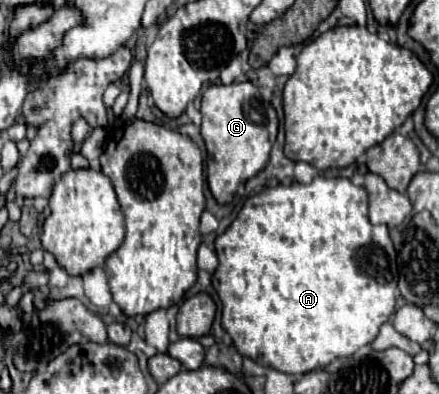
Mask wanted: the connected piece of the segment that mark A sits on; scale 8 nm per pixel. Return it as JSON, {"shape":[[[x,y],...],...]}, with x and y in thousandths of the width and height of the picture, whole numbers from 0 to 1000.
{"shape":[[[715,449],[711,464],[665,464],[665,470],[633,470],[633,475],[606,475],[597,490],[569,500],[542,551],[528,561],[528,571],[492,602],[492,647],[501,657],[497,683],[483,698],[483,723],[497,739],[497,754],[506,764],[506,830],[528,855],[538,886],[556,901],[579,911],[588,926],[661,947],[661,952],[692,952],[715,937],[733,937],[752,916],[770,906],[797,906],[829,876],[843,876],[870,820],[888,810],[888,799],[902,784],[902,734],[907,734],[907,678],[902,678],[902,637],[884,591],[879,571],[847,571],[838,556],[838,490],[829,475],[806,470],[788,449]]]}

